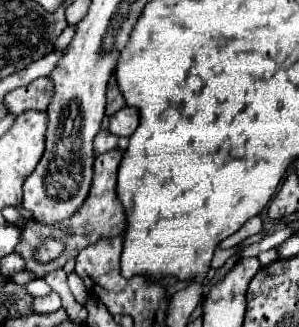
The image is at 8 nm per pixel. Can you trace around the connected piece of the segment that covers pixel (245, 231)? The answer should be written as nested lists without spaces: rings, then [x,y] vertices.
[[[256,216],[256,218],[252,218],[252,220],[248,220],[236,234],[232,234],[230,238],[226,238],[226,240],[222,240],[220,242],[220,246],[226,246],[226,248],[232,248],[234,244],[238,244],[238,242],[243,242],[248,238],[248,236],[254,236],[254,234],[260,234],[262,232],[262,220],[260,220],[260,216]]]

